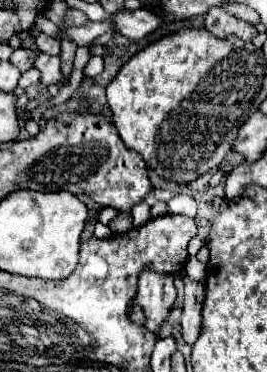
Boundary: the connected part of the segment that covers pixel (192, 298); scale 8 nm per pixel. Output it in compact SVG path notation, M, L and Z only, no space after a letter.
M182 277L184 281L184 311L180 321L180 335L182 339L192 347L200 335L202 327L202 305L204 305L204 281L196 283L188 277Z

